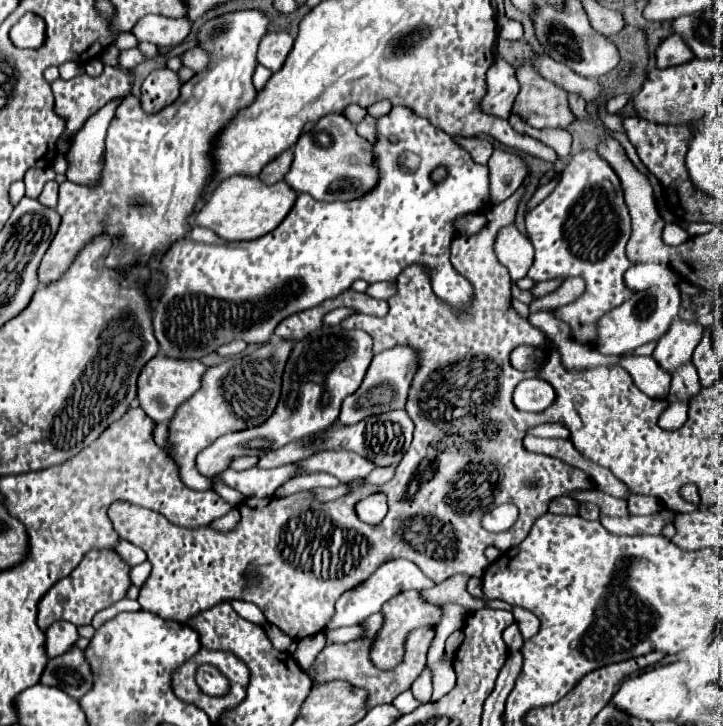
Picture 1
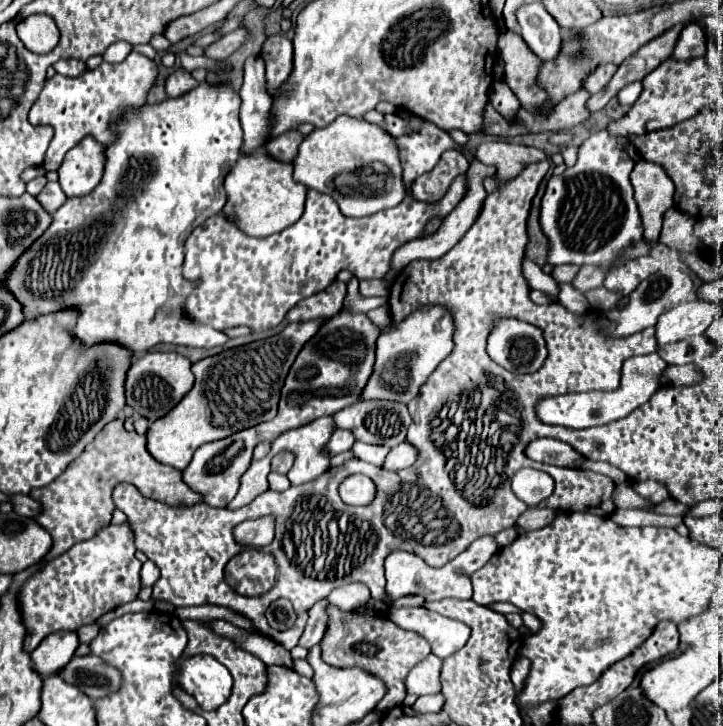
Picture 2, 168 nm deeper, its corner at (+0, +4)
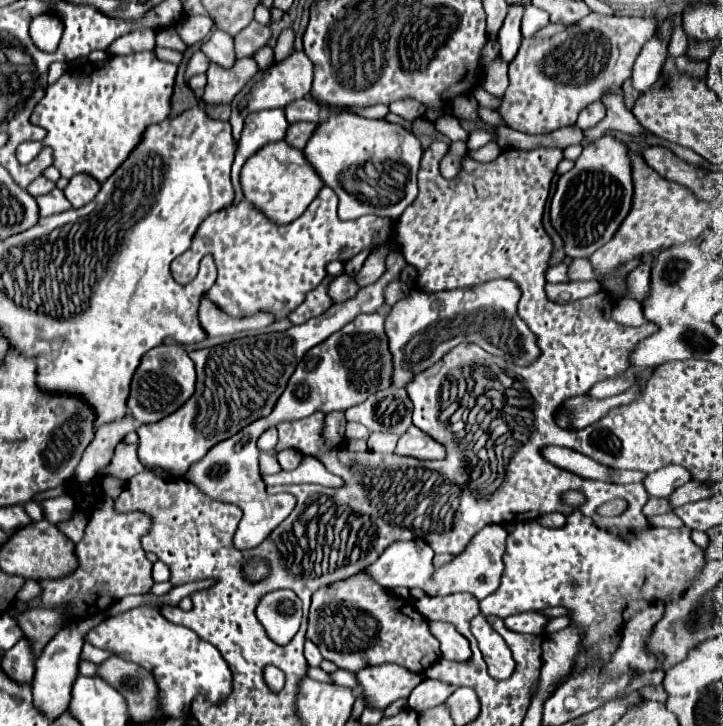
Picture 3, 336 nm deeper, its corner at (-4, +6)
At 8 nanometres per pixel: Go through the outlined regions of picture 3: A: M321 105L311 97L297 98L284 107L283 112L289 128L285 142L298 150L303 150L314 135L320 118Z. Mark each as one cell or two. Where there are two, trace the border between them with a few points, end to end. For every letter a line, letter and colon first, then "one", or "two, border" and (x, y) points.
A: two, border (317, 123), (314, 121), (295, 121), (289, 125)

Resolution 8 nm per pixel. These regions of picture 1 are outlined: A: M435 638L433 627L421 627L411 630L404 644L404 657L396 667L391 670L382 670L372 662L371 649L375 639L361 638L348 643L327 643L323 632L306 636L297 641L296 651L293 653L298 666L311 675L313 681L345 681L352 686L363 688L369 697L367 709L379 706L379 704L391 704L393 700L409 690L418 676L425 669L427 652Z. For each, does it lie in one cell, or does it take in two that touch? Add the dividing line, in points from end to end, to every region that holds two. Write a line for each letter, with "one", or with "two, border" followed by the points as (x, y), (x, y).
A: two, border (327, 643), (316, 655), (308, 671)

